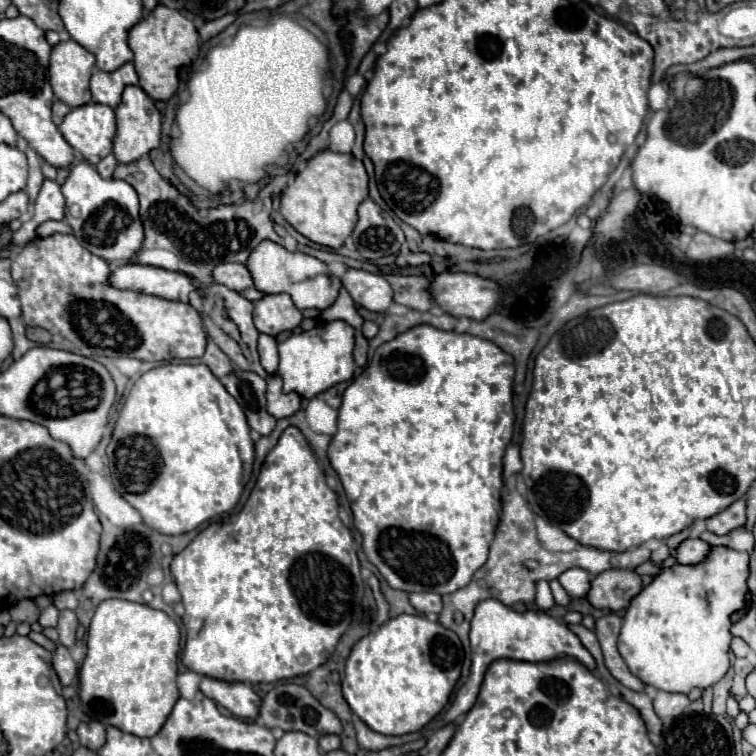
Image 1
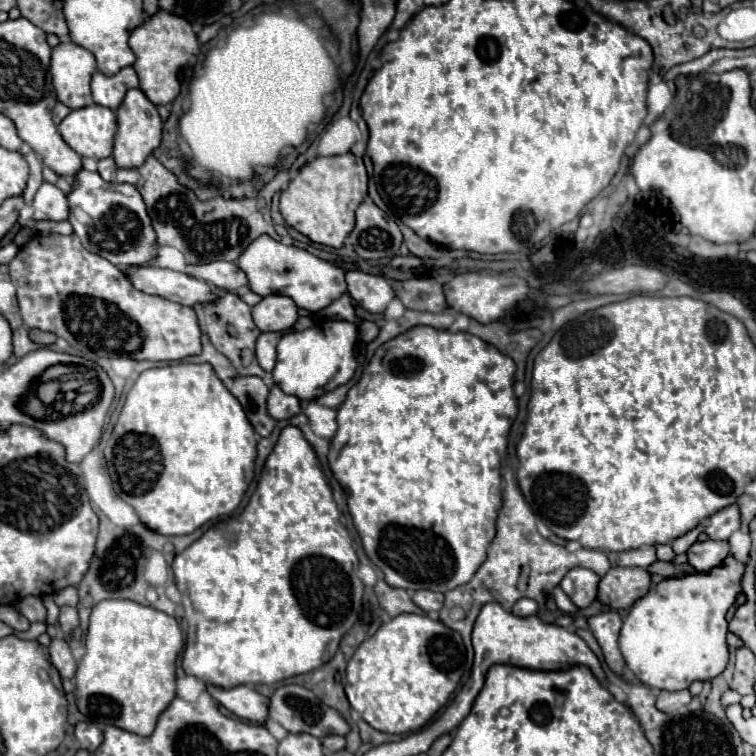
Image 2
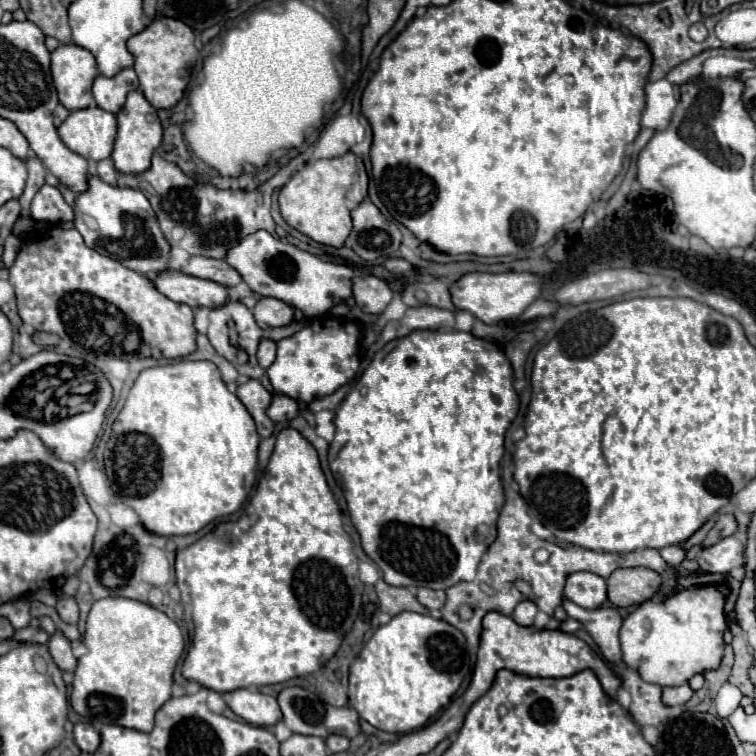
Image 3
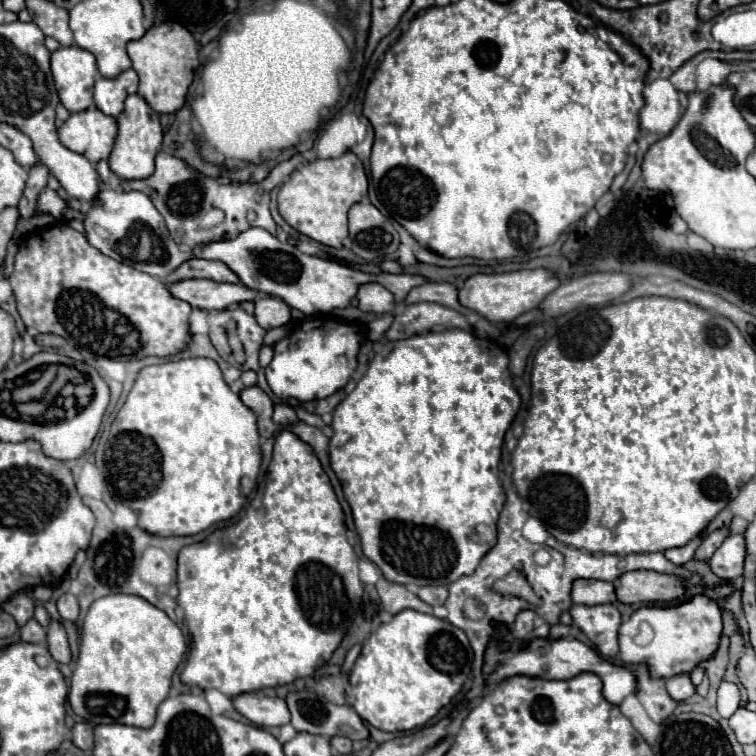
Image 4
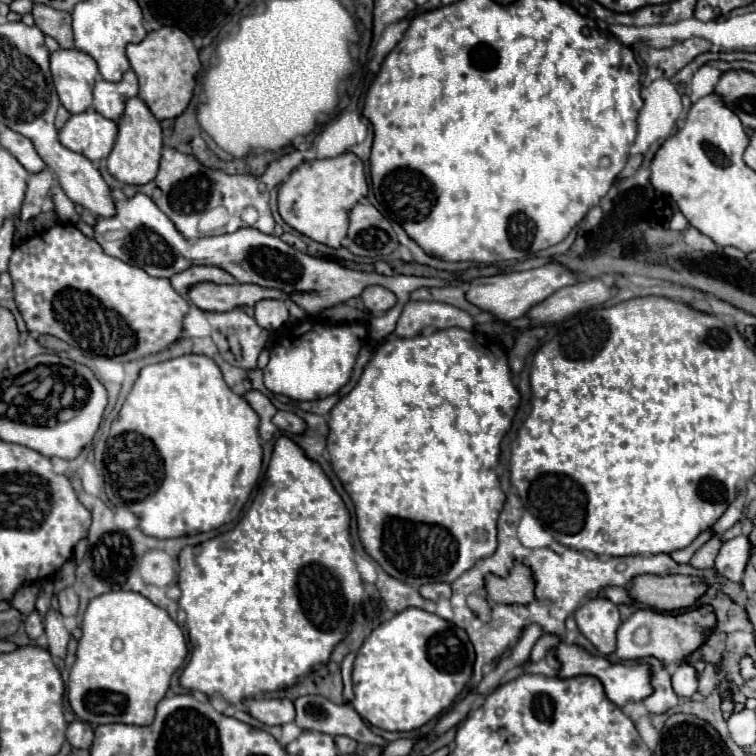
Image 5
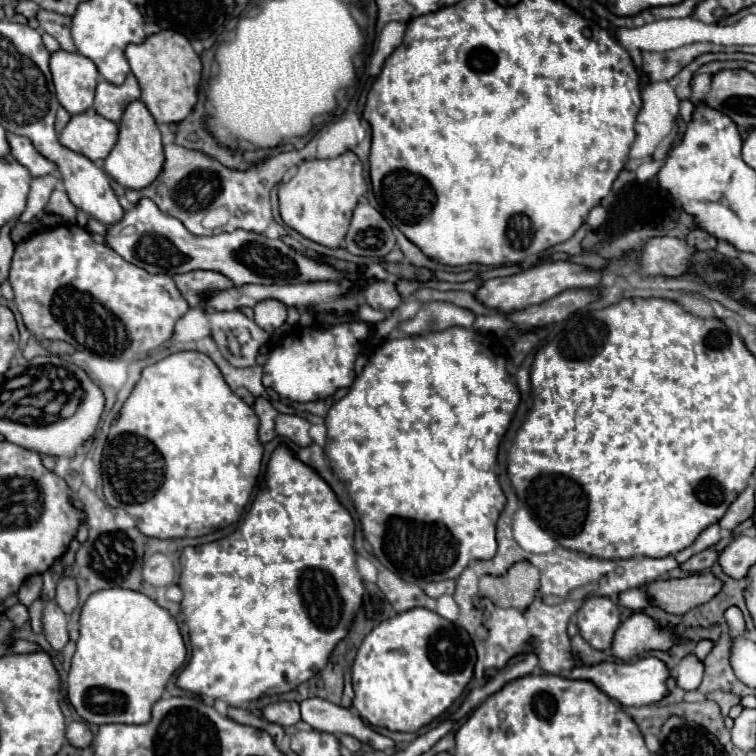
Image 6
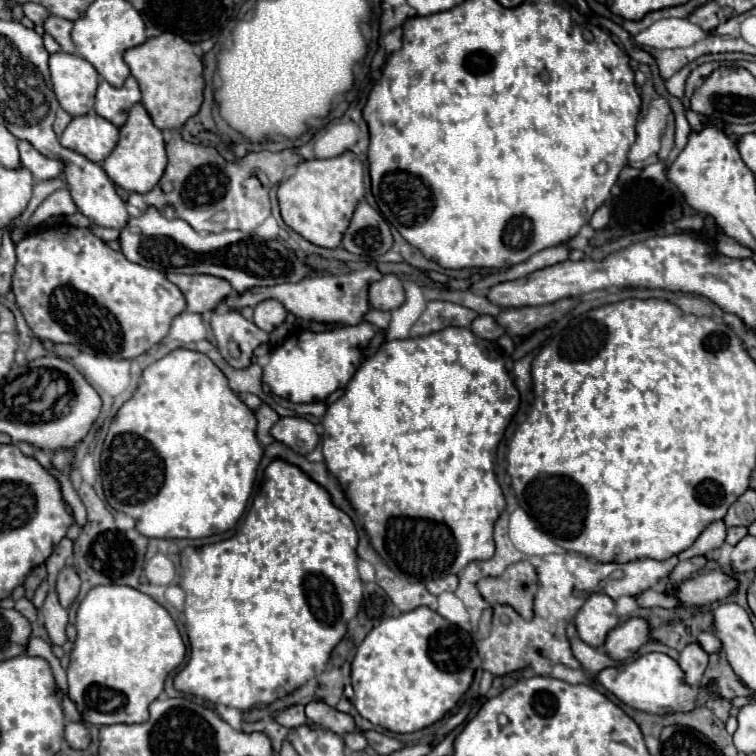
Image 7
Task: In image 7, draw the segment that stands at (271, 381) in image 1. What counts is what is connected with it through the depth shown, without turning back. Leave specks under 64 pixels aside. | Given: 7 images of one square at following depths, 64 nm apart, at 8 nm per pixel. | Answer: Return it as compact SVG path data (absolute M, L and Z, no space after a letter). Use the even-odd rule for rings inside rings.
M298 416L280 418L270 434L274 436L274 440L286 444L300 456L310 454L320 440L320 436L314 430L314 424L308 422L306 418L298 418Z

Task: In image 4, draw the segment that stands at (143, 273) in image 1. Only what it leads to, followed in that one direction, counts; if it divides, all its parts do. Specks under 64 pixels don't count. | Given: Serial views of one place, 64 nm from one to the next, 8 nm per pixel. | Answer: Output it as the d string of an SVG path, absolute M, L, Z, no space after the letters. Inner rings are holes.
M182 280L168 286L170 292L200 310L226 310L242 302L254 302L258 292L244 284L220 284L214 280Z

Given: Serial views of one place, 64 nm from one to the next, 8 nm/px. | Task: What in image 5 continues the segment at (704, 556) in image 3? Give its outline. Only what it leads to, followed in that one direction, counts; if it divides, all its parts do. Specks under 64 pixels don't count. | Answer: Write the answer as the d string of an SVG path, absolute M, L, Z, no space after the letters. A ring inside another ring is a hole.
M736 536L728 542L722 544L718 556L716 556L716 570L720 572L720 576L732 580L732 582L740 582L744 568L750 560L752 554L752 542L748 540L748 536Z

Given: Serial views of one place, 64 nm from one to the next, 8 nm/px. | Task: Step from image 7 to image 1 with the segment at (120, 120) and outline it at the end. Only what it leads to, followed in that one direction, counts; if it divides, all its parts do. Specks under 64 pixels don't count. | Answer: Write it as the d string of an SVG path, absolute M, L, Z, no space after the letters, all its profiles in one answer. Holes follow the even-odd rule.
M132 62L120 66L114 72L94 70L92 78L90 78L92 100L98 102L98 104L106 104L110 108L116 108L122 100L124 88L130 86L130 84L138 84L138 76L136 76Z

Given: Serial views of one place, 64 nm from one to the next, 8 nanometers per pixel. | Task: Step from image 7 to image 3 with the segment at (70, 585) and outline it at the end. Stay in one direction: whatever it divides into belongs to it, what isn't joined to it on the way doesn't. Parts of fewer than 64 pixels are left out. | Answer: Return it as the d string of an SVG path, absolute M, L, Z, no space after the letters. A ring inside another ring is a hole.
M64 596L64 598L58 598L58 604L56 604L56 610L60 614L60 618L68 624L76 624L78 622L78 604L72 596Z

